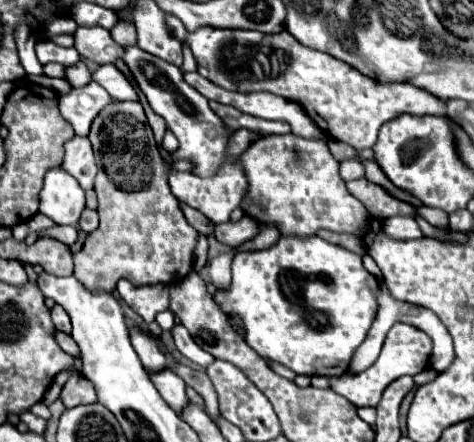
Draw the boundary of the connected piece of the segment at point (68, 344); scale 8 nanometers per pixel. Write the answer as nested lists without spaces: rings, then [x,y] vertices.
[[[57,333],[57,335],[55,335],[55,339],[57,339],[57,343],[61,345],[61,349],[63,349],[65,353],[69,353],[69,355],[73,355],[73,357],[79,357],[79,355],[81,355],[81,351],[79,351],[79,347],[77,347],[77,343],[73,341],[73,337],[71,337],[71,335]]]

